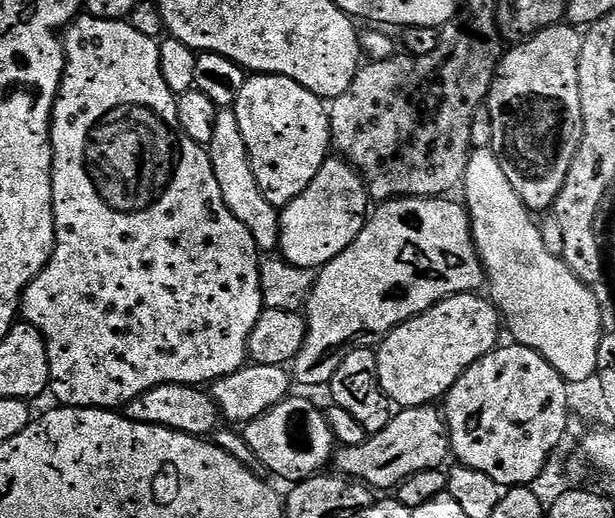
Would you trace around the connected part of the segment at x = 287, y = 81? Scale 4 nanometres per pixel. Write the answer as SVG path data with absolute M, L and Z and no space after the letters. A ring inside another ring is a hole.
M252 73L244 80L244 91L238 93L234 110L238 117L238 129L244 131L246 153L252 156L254 177L260 181L262 193L274 205L294 201L294 197L302 194L310 181L314 181L316 171L322 169L332 147L332 120L325 100L318 99L290 77Z

